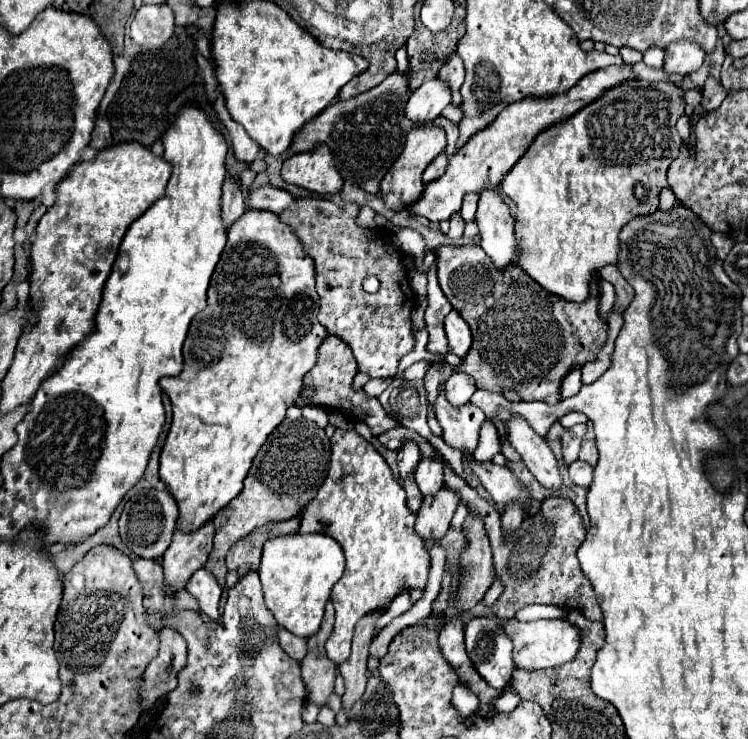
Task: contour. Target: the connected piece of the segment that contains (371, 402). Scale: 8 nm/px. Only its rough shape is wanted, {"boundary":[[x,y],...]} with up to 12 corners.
{"boundary":[[328,335],[304,377],[310,401],[388,431],[396,421],[378,399],[352,391],[352,351]]}

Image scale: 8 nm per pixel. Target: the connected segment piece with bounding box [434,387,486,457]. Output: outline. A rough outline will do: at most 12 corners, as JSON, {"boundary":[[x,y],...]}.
{"boundary":[[444,387],[436,419],[444,441],[470,457],[478,445],[484,413],[474,405],[454,409]]}

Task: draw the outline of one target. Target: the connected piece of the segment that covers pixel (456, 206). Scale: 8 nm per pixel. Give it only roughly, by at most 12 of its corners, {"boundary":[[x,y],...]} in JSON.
{"boundary":[[628,65],[570,91],[510,103],[424,185],[410,215],[430,223],[494,189],[534,137],[616,83]]}

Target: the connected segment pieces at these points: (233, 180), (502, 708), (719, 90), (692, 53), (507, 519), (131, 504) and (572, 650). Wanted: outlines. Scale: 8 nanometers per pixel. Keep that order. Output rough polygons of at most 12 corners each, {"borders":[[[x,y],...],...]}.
{"borders":[[[236,175],[222,187],[222,219],[232,225],[244,215],[244,191]],[[512,687],[502,689],[494,701],[496,711],[510,713],[520,703],[520,695]],[[708,77],[702,109],[714,111],[728,95],[718,79]],[[694,41],[666,47],[664,71],[690,75],[704,63]],[[518,505],[502,513],[502,531],[514,533],[524,521]],[[172,493],[132,495],[120,537],[142,559],[160,559],[178,525]],[[566,619],[504,623],[520,669],[560,667],[580,649]]]}

